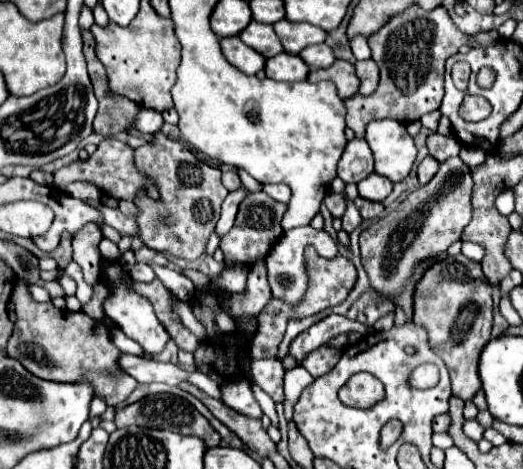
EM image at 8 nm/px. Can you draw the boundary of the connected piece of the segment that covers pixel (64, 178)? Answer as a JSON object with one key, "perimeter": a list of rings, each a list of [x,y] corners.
{"perimeter":[[[115,137],[103,139],[103,141],[99,143],[97,151],[95,151],[93,155],[89,155],[87,161],[75,161],[75,163],[71,163],[69,167],[63,167],[63,169],[55,171],[53,187],[58,191],[64,192],[70,183],[76,181],[91,181],[91,183],[95,183],[103,193],[109,191],[113,197],[117,197],[117,199],[129,199],[129,201],[133,201],[135,191],[145,183],[149,197],[151,197],[151,199],[157,199],[157,197],[159,197],[157,189],[135,169],[135,165],[133,165],[133,149],[131,149],[127,143],[121,143],[121,141],[115,139]]]}

